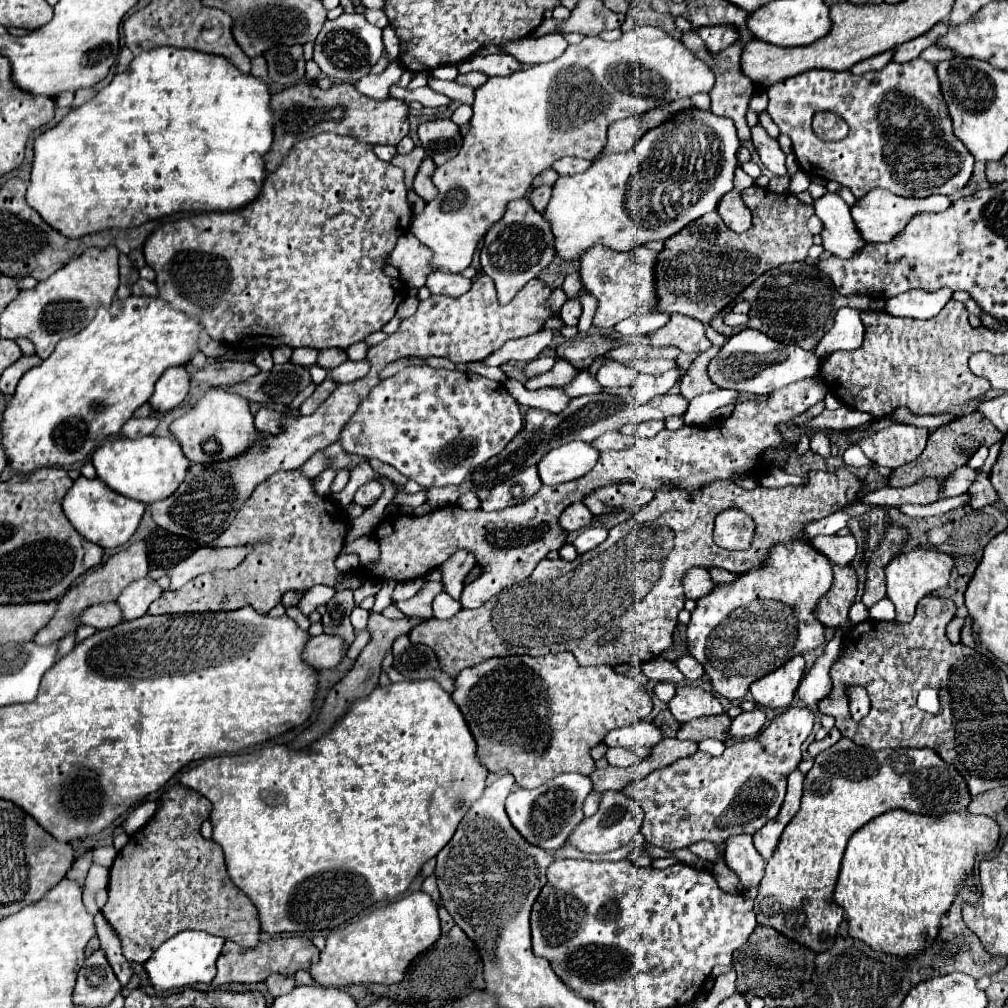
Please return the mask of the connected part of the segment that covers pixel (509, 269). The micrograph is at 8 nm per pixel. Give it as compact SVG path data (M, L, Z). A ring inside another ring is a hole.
M525 197L511 201L507 205L505 217L487 231L485 245L481 249L481 267L483 267L485 275L489 275L493 279L499 301L503 305L509 303L513 299L513 295L527 285L527 281L537 277L539 271L553 261L553 257L555 257L553 247L555 247L553 233L549 229L549 223L543 219L543 215L537 213L535 209L531 209L531 205Z

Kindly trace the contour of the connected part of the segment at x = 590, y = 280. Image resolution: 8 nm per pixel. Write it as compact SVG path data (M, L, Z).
M593 247L581 257L579 275L583 289L597 299L597 311L593 317L595 327L613 327L635 313L657 313L657 283L653 277L653 265L657 265L657 253L647 247L637 247L629 253Z

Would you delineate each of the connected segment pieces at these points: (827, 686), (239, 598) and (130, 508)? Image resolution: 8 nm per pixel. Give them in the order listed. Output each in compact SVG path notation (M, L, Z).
M833 637L823 649L823 653L817 657L813 667L805 673L801 685L797 687L797 697L805 705L817 705L825 695L831 693L833 683L829 677L829 669L841 657L841 653L843 653L843 641L841 637Z
M299 469L275 473L259 485L249 501L237 511L231 527L215 539L215 547L233 547L253 543L273 535L273 541L257 545L247 559L231 571L213 571L185 583L179 591L167 591L151 603L151 615L197 613L197 611L231 611L251 605L257 613L269 613L287 591L307 591L313 585L335 585L343 573L335 569L335 559L343 549L347 519L329 499L313 491L313 481L305 479Z
M83 475L73 481L73 487L67 491L67 495L63 499L63 511L65 511L67 519L71 521L71 525L85 539L101 545L103 549L115 549L115 547L125 545L137 531L139 521L145 513L145 507L147 507L145 503L127 499L127 497L115 493L113 489L105 487L99 477L87 479Z

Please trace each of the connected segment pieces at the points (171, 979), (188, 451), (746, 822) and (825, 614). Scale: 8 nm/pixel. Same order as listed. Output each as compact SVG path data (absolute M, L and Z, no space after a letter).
M181 931L175 937L167 939L153 957L145 963L145 971L149 977L149 985L155 991L171 991L195 983L211 983L215 975L215 961L223 947L221 937L213 937L205 931Z
M209 389L203 393L203 397L191 409L187 409L183 417L171 423L171 433L191 463L213 463L227 461L229 457L239 457L263 437L253 425L249 401L241 399L235 393L225 393L223 389Z
M789 707L771 721L761 737L735 741L719 757L697 751L693 757L675 761L665 769L653 771L643 781L627 785L623 793L635 799L645 813L641 825L645 841L665 851L675 851L703 839L723 843L731 835L753 835L779 813L787 775L801 763L801 743L811 731L813 711Z
M831 563L831 567L833 567L833 585L817 603L815 617L827 627L841 627L849 621L847 613L857 593L857 575L851 565L839 567Z

